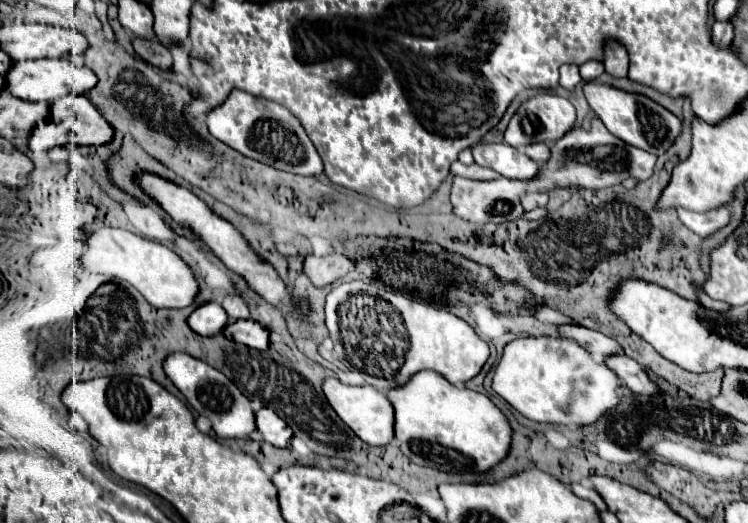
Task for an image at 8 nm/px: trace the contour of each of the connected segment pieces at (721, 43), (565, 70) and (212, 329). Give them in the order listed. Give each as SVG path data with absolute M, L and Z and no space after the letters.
M728 21L724 23L714 23L712 25L712 43L716 43L716 47L728 47L732 43L732 25Z
M568 63L560 67L560 85L566 89L574 89L582 81L580 77L580 65Z
M216 301L198 307L188 317L188 325L192 327L192 331L202 335L202 337L212 337L212 335L220 333L226 327L226 321L228 321L226 311Z

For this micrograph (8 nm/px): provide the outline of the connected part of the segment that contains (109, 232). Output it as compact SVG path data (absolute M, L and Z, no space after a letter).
M106 227L94 231L88 239L88 251L82 257L82 265L92 273L114 275L132 283L156 309L184 309L192 305L196 295L200 293L194 271L182 257L160 243L142 239L124 229Z

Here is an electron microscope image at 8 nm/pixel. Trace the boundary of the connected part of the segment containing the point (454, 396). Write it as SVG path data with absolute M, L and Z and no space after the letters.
M420 371L404 387L388 393L396 411L396 443L416 465L446 473L486 473L510 455L512 427L484 395L458 389L436 371Z

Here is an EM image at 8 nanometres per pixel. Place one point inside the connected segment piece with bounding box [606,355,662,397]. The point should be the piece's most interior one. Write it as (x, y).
(634, 376)

